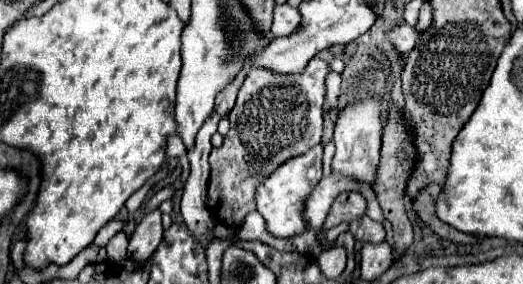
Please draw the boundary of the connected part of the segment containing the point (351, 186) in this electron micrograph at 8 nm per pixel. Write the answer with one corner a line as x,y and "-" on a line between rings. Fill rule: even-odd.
332,171
330,175
322,177
322,181
316,185
312,195
304,203
304,221
306,221
308,229
320,229
322,227
332,201
342,191
362,193
366,197
366,201
368,201
368,207
372,209
372,219
378,221
378,223
386,221
384,211
380,209
380,205
376,201
376,195
374,195
372,187
368,187
368,183
352,183
352,179
340,179
340,175
336,175

